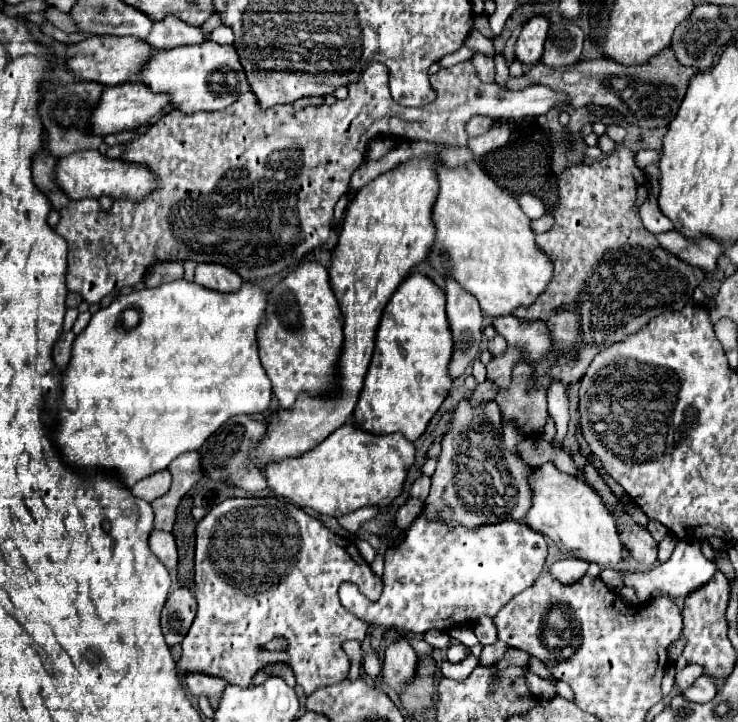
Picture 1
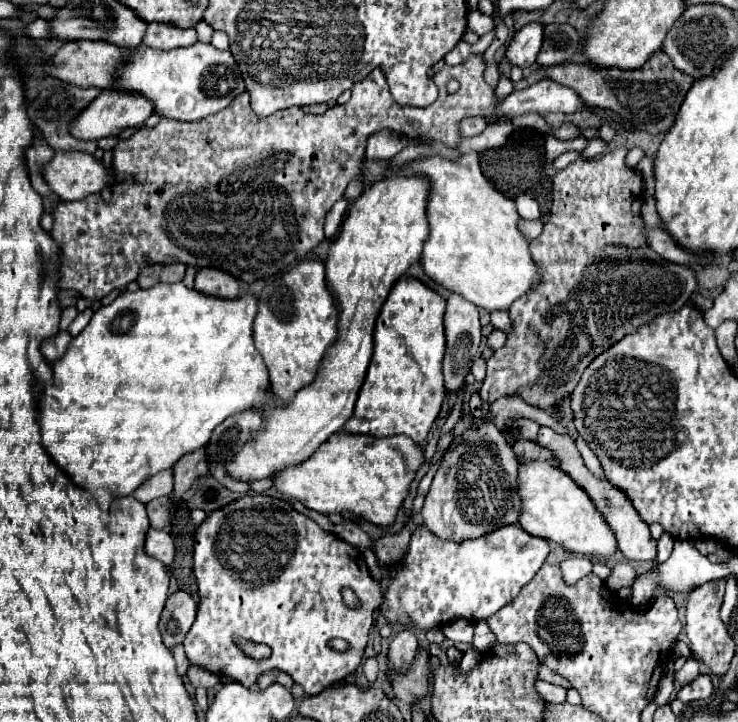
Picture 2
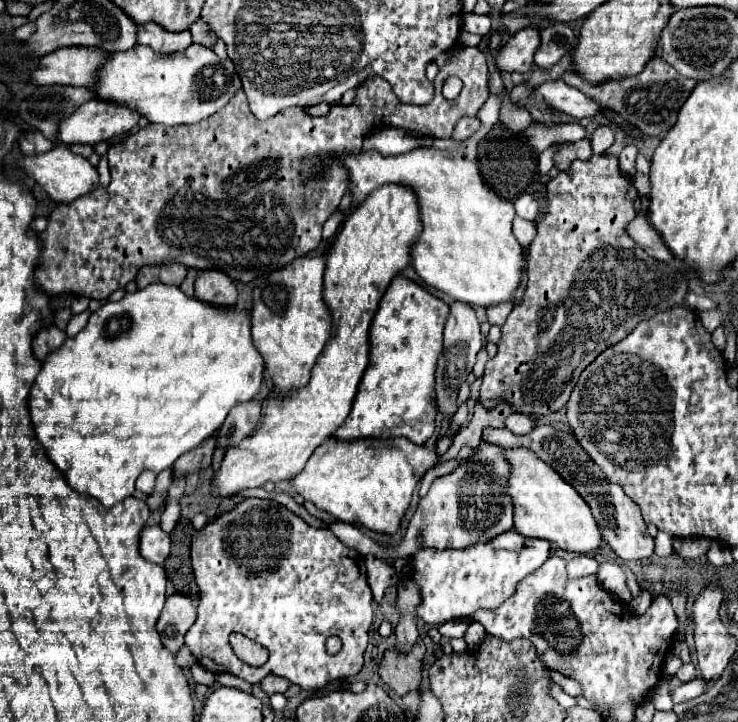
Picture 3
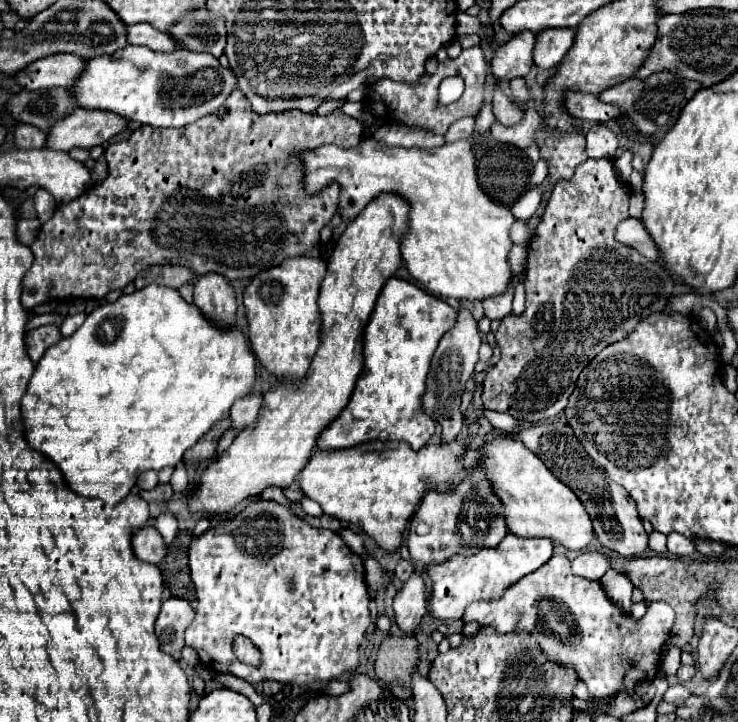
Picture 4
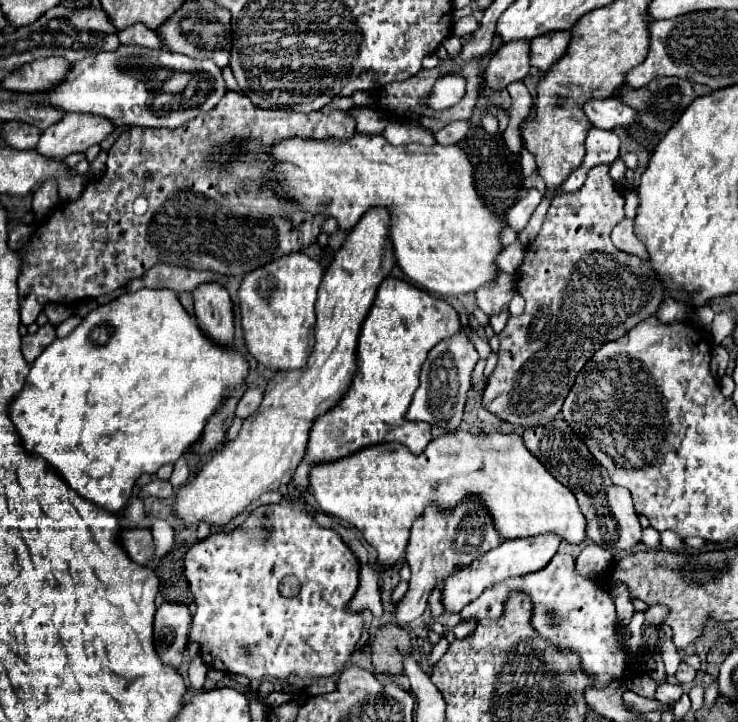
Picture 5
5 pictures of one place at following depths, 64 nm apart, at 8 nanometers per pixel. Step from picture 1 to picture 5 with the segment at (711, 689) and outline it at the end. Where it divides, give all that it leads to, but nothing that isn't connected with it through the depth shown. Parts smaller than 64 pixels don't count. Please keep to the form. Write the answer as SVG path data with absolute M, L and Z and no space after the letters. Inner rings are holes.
M662 684L656 688L656 700L660 700L662 704L668 704L668 706L674 706L680 696L684 694L684 690L680 688L680 684Z

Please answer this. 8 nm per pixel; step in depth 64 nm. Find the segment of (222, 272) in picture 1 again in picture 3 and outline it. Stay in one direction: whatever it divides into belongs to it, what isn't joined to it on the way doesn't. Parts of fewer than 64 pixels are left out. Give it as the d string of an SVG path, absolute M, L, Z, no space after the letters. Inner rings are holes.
M198 272L196 298L218 306L234 306L238 292L236 284L222 272Z

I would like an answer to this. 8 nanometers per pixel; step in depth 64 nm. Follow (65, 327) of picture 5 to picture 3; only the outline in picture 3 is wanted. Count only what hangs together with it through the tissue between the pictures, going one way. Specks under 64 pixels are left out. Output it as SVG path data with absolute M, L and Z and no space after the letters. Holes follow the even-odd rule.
M84 310L84 312L80 312L80 314L76 314L76 316L72 316L72 320L68 322L68 326L66 326L66 334L68 336L76 336L86 324L88 324L88 318L90 318L90 310Z

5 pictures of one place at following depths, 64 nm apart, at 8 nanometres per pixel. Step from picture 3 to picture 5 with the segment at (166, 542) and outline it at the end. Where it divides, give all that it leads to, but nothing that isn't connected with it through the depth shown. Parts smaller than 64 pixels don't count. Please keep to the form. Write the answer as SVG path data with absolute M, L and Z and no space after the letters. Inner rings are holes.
M124 528L122 530L122 546L130 558L138 564L150 564L154 558L154 538L148 528Z

